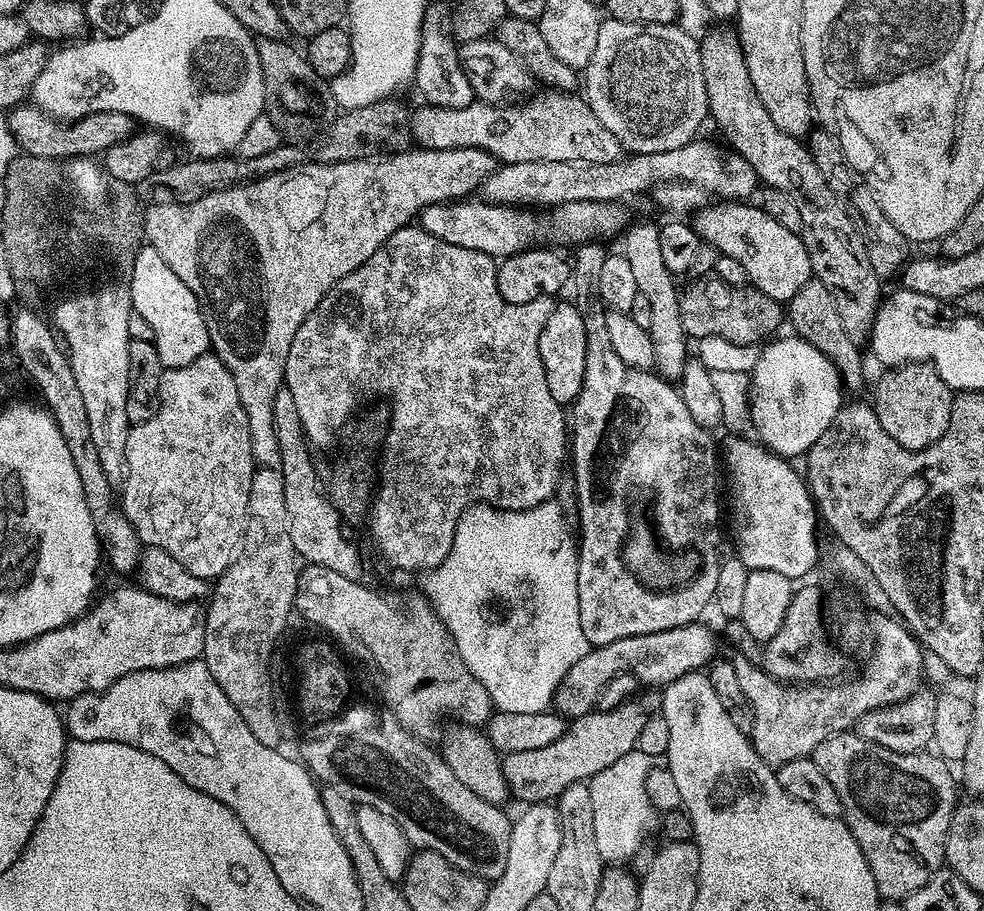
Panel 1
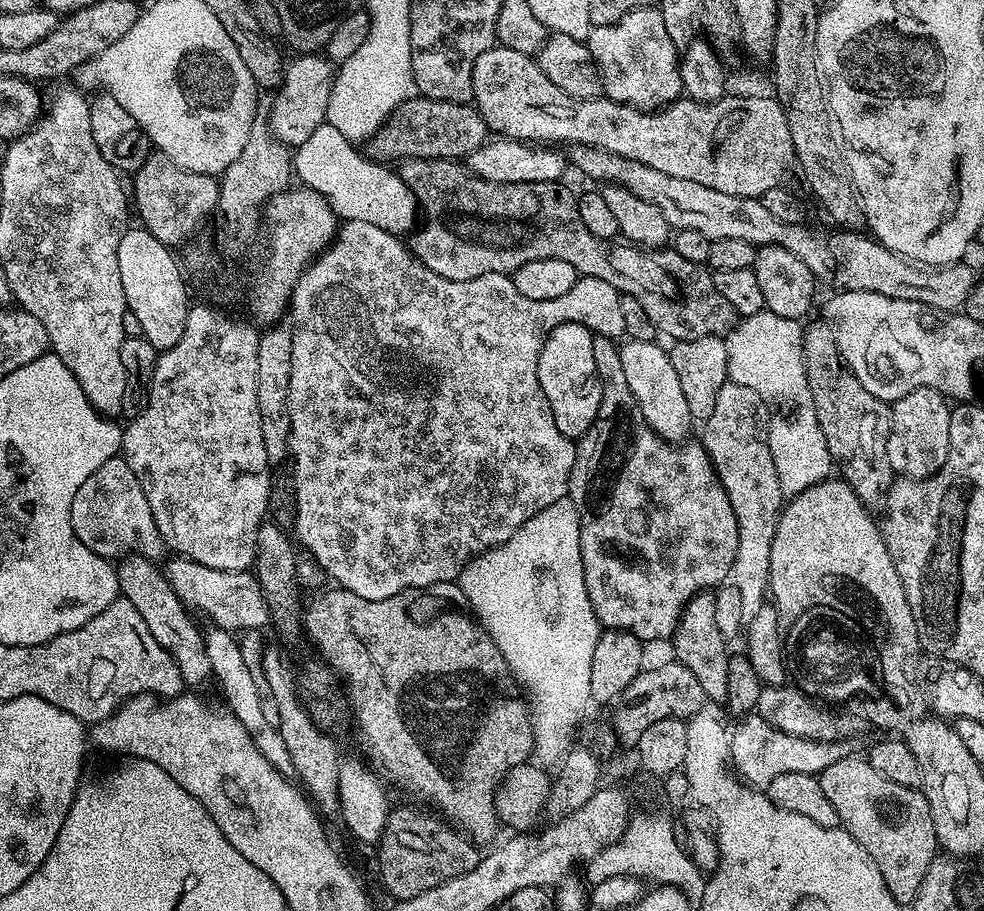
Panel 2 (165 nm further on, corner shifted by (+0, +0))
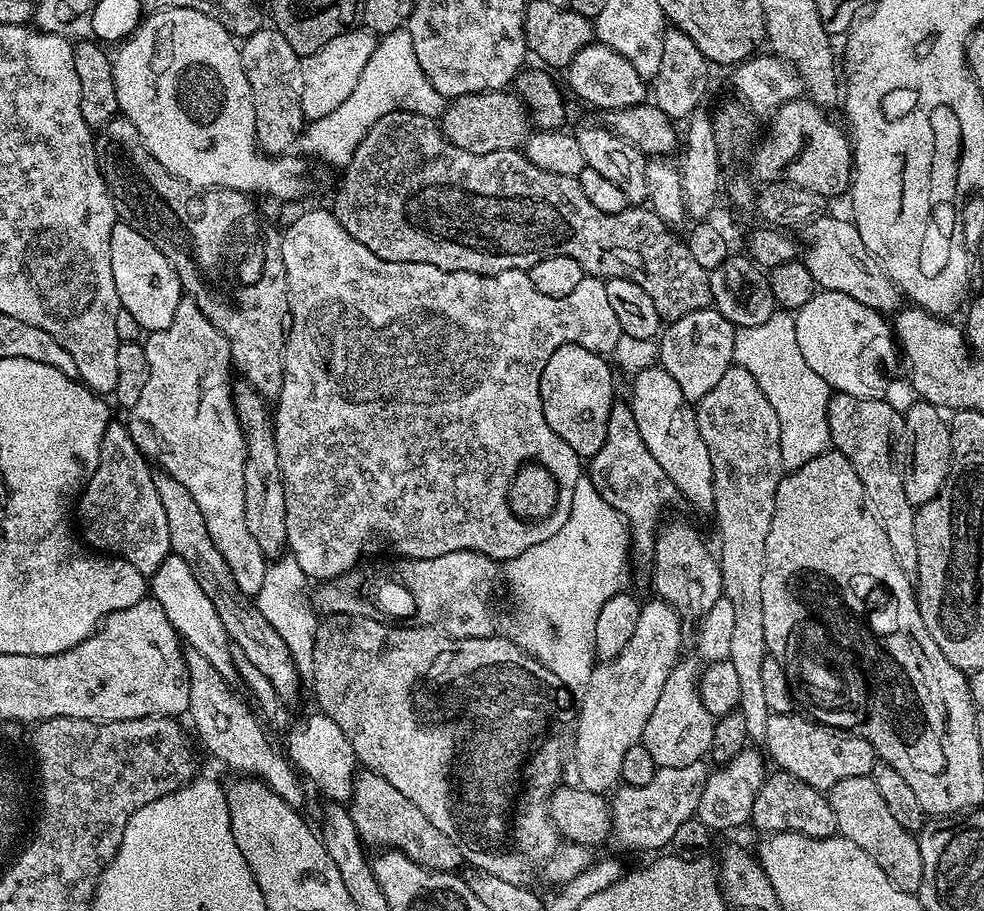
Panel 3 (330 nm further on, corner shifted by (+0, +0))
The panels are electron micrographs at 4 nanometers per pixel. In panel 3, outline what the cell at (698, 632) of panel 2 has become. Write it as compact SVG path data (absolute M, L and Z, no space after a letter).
M672 520L669 524L668 521L661 523L656 533L656 545L650 567L652 567L652 584L656 587L655 595L676 609L681 621L699 621L704 612L710 610L710 606L714 606L714 602L718 602L718 598L723 593L724 587L722 586L719 559L714 555L713 549L711 552L704 545L703 538L684 520Z

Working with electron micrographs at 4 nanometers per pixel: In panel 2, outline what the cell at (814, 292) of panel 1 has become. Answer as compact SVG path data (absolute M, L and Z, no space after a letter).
M819 323L804 328L804 365L818 426L822 426L822 434L826 434L826 446L839 475L865 506L876 510L883 505L894 479L886 454L892 410L885 401L874 398L874 394L870 394L845 366L831 324Z

